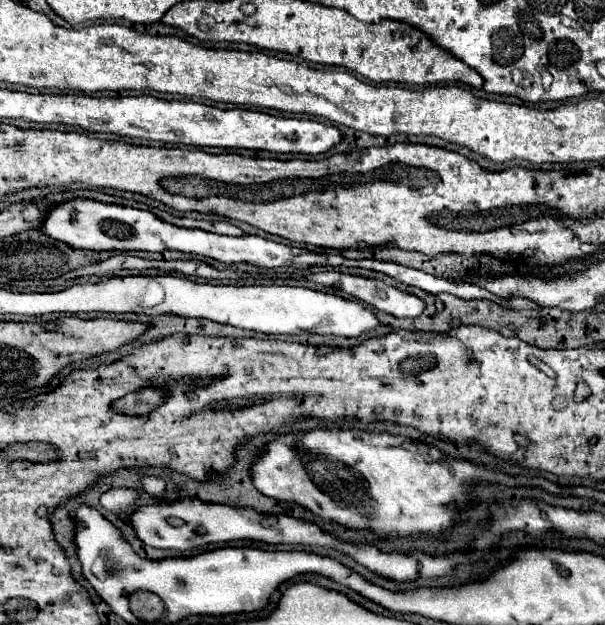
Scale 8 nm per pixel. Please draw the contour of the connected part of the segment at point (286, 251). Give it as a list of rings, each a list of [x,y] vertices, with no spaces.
[[[70,200],[64,204],[58,204],[50,210],[48,218],[42,224],[42,230],[74,248],[84,250],[118,250],[118,252],[132,252],[132,250],[146,250],[146,252],[164,252],[164,250],[178,250],[194,256],[214,258],[224,264],[254,264],[260,268],[276,268],[276,266],[292,266],[294,258],[300,254],[294,246],[278,244],[272,240],[266,240],[262,236],[222,236],[212,234],[204,230],[188,230],[178,228],[174,224],[168,224],[160,218],[156,218],[152,212],[116,206],[116,204],[102,204],[96,200]]]

